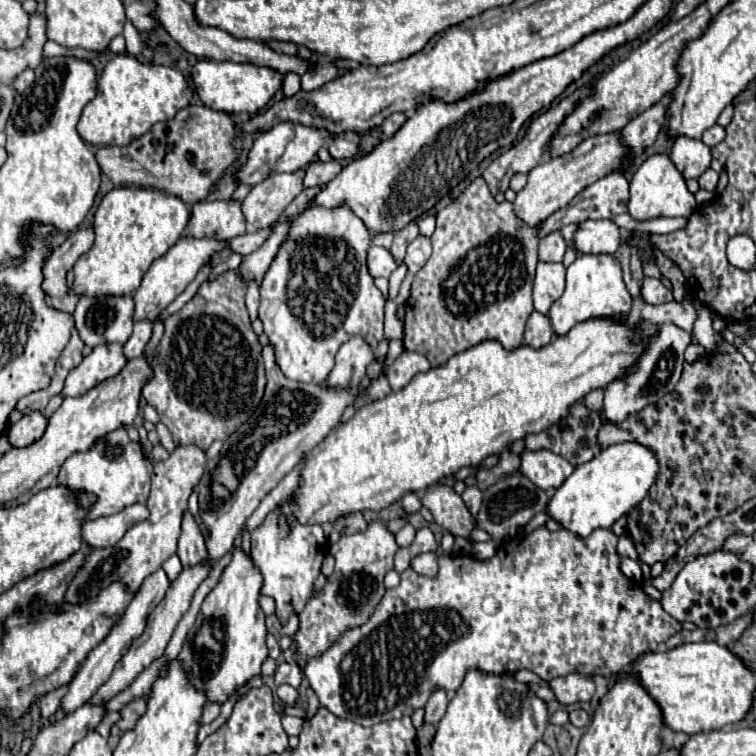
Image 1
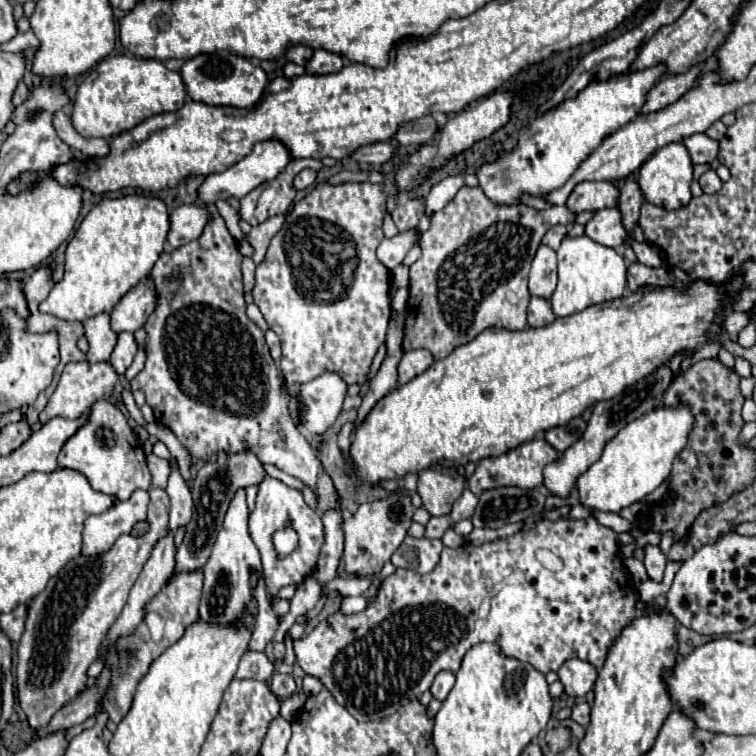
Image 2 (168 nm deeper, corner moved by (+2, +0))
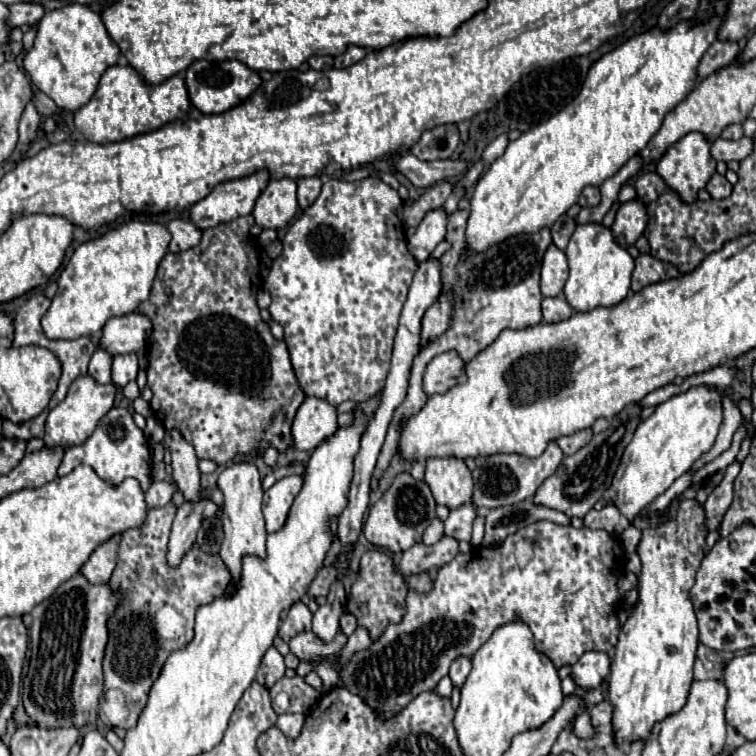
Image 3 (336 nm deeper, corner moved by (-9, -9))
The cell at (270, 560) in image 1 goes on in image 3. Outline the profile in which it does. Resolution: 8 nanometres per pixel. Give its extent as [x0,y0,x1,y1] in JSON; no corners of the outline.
[263,476,303,532]

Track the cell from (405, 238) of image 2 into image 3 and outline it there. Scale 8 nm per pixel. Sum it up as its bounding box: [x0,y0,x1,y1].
[407,208,447,262]

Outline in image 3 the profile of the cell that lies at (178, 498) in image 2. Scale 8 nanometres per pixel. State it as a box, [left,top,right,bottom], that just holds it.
[165,430,203,502]

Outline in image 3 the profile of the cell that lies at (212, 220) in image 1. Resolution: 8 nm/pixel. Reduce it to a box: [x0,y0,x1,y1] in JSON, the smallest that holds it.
[167,220,201,254]

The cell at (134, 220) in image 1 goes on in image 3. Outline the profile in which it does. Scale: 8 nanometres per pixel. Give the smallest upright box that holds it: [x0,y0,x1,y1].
[41,220,171,338]

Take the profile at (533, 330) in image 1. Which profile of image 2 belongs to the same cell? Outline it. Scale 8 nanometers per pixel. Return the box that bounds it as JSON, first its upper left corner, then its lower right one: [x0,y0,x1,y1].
[528,297,556,327]

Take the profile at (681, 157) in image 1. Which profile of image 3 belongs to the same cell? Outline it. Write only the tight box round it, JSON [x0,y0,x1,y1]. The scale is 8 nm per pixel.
[711,138,751,162]

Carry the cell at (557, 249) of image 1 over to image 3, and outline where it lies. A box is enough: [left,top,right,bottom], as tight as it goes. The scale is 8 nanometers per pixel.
[551,216,577,250]

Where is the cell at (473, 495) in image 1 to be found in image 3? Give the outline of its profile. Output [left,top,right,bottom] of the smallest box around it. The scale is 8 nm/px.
[445,504,479,540]

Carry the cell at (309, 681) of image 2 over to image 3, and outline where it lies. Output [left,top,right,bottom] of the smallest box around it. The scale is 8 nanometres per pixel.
[315,660,339,692]

